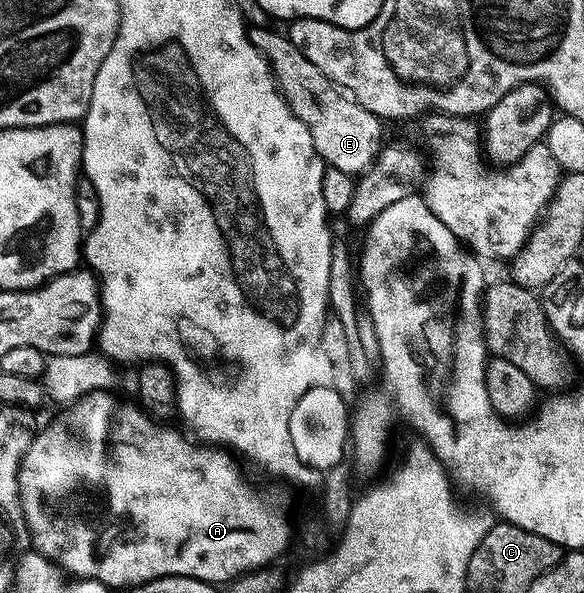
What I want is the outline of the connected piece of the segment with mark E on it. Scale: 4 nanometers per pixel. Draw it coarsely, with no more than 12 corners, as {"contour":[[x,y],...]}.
{"contour":[[252,26],[290,112],[327,165],[359,176],[381,119],[288,38]]}

